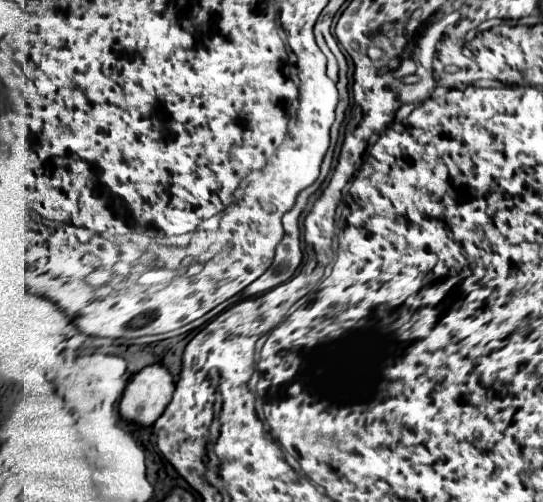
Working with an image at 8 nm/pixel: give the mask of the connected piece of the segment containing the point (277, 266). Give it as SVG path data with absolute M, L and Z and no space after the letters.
M317 181L315 185L307 187L305 191L299 193L297 197L297 203L291 211L285 213L283 217L283 227L285 227L285 237L283 241L279 243L277 251L275 251L275 259L271 263L271 267L259 277L255 279L249 287L245 287L239 295L237 295L237 301L239 299L247 299L247 297L253 297L253 295L261 295L269 289L273 289L275 285L281 285L285 281L289 281L295 273L295 269L301 265L301 259L303 259L303 251L301 251L301 229L299 229L299 217L307 205L307 199L313 191L319 189L323 181Z

